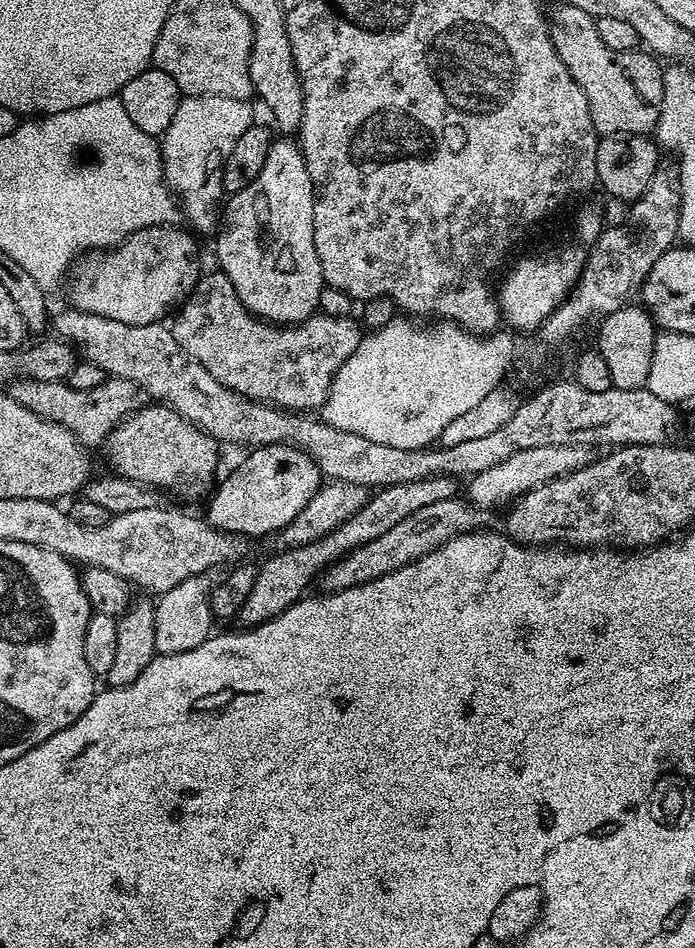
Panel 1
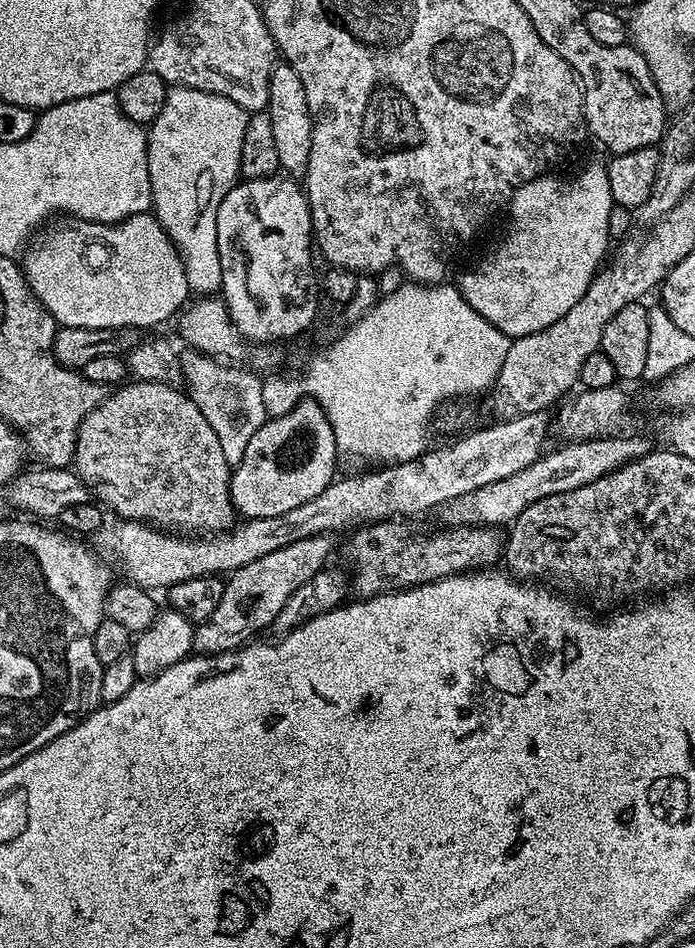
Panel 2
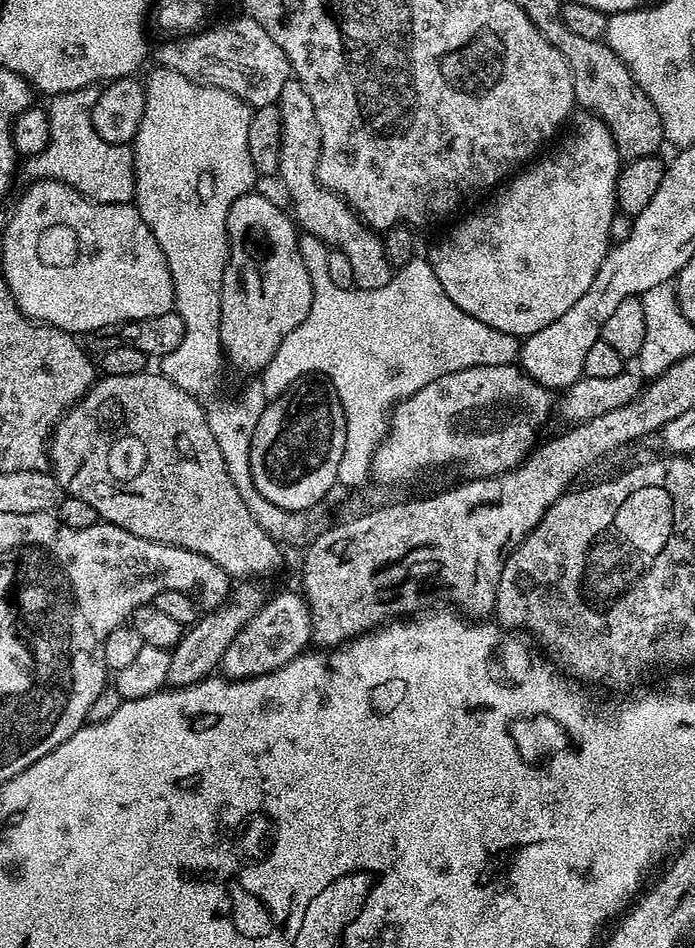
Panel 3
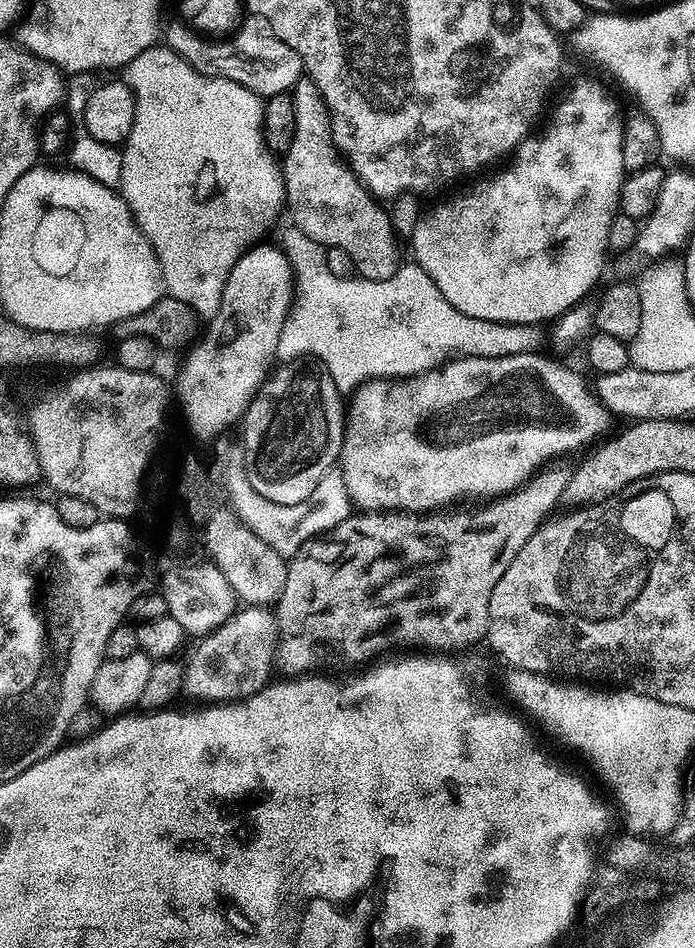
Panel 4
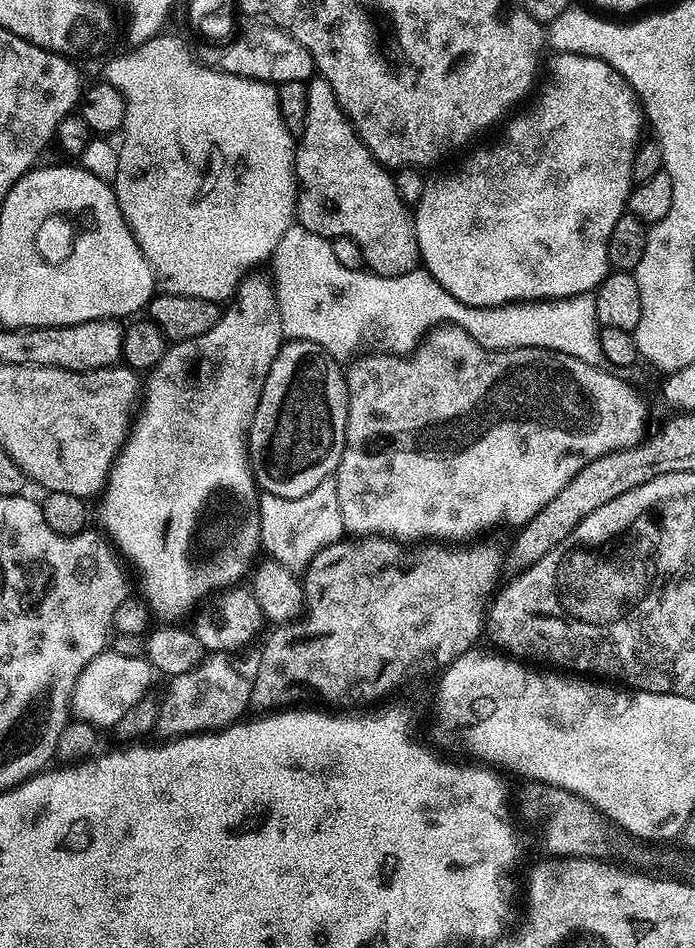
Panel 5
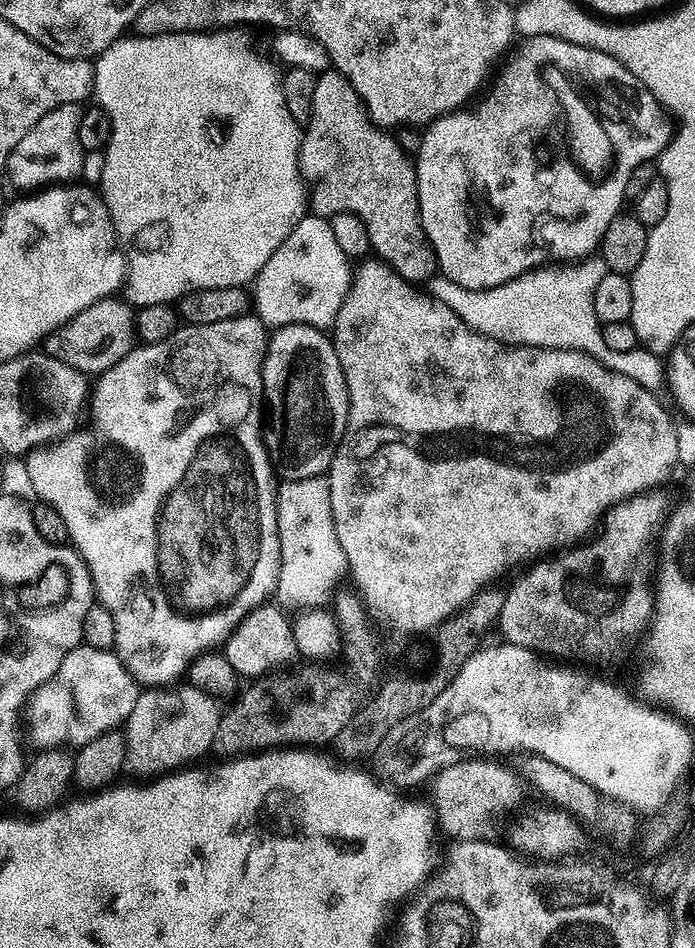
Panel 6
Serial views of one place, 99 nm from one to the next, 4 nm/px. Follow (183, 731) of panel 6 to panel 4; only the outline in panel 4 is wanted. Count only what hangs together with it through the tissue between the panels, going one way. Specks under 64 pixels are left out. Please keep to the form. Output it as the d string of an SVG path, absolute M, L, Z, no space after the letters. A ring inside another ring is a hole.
M244 606L235 616L229 618L216 631L209 633L199 641L196 653L192 656L192 665L189 663L184 670L185 697L198 702L244 702L255 692L264 689L269 683L271 672L274 672L276 649L278 647L278 629L275 615L264 606Z

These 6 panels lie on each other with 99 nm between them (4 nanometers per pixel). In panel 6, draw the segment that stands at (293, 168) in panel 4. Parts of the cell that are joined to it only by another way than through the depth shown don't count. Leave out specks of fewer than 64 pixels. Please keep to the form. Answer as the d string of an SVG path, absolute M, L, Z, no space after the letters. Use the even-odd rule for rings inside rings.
M325 70L314 82L314 106L300 138L300 175L310 197L310 212L314 216L331 218L343 212L358 217L370 236L372 252L393 268L403 280L427 282L437 275L436 255L428 245L420 221L416 165L406 156L395 135L378 129L368 117L364 103L360 101L347 79L335 70Z

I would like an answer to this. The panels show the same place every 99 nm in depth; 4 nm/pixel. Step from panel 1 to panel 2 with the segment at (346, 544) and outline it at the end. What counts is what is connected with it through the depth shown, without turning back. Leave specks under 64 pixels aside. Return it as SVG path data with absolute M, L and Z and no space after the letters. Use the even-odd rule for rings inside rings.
M331 535L311 536L302 538L302 542L290 542L290 546L282 546L282 550L274 550L271 554L265 554L262 558L254 558L254 562L246 562L246 566L236 568L225 581L225 593L222 600L215 607L205 621L195 625L193 649L201 656L217 656L223 652L233 652L236 648L243 648L259 632L264 632L267 628L271 629L276 623L278 614L282 614L282 606L290 602L290 594L302 586L302 582L310 582L314 574L318 574L329 563L332 556Z

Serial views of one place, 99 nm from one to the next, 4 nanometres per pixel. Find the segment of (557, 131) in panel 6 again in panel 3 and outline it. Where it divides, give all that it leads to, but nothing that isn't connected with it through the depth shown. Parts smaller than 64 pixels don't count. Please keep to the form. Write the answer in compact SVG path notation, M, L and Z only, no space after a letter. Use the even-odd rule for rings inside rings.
M584 114L584 117L577 122L572 137L553 156L539 160L537 159L531 166L517 171L507 181L508 189L501 194L500 200L478 209L469 220L458 221L453 226L452 233L433 250L432 256L430 255L432 269L434 274L438 274L438 282L442 286L442 290L446 290L450 302L454 302L454 306L458 306L458 310L466 310L466 314L470 314L470 318L478 318L478 322L486 322L486 326L494 326L494 330L502 330L517 338L527 338L538 330L546 330L546 326L550 326L550 322L554 322L554 318L562 318L562 314L566 314L566 310L570 310L570 306L574 306L574 302L578 302L578 298L582 298L582 294L586 294L586 290L590 290L590 282L594 282L594 274L598 274L602 262L608 257L610 222L612 216L618 212L616 179L622 167L622 157L616 149L616 143L610 130L597 116Z

